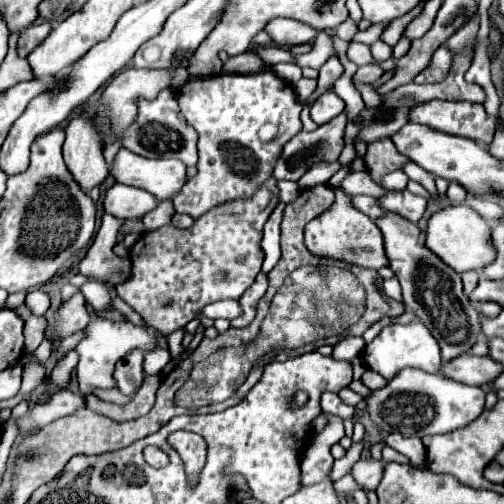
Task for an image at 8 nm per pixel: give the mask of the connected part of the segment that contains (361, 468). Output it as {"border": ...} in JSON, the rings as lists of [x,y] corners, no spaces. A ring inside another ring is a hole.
{"border":[[[360,458],[354,466],[352,466],[352,476],[354,480],[364,486],[366,490],[374,490],[380,480],[382,480],[382,472],[384,472],[384,462],[382,460],[374,460],[374,458]]]}

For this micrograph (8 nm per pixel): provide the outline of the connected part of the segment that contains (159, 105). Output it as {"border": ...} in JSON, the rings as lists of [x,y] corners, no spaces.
{"border":[[[172,88],[162,90],[162,94],[158,94],[156,100],[150,100],[150,102],[142,100],[138,108],[140,108],[138,120],[130,126],[130,130],[126,132],[126,138],[122,140],[124,148],[128,148],[130,152],[144,156],[144,158],[178,158],[186,166],[196,166],[196,162],[198,162],[196,142],[194,140],[186,142],[186,138],[198,138],[198,132],[182,118],[178,100],[176,100]]]}

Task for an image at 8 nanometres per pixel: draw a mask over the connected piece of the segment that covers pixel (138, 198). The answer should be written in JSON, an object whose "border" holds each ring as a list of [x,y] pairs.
{"border":[[[114,184],[104,196],[104,210],[122,220],[142,218],[156,206],[158,200],[150,192],[126,184]]]}

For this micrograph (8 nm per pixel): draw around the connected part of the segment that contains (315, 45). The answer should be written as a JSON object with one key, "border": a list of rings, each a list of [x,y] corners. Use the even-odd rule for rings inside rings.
{"border":[[[320,32],[318,38],[312,42],[312,50],[306,52],[306,54],[296,56],[296,60],[298,60],[298,66],[320,68],[332,56],[336,56],[336,50],[332,46],[332,38],[326,32]]]}

